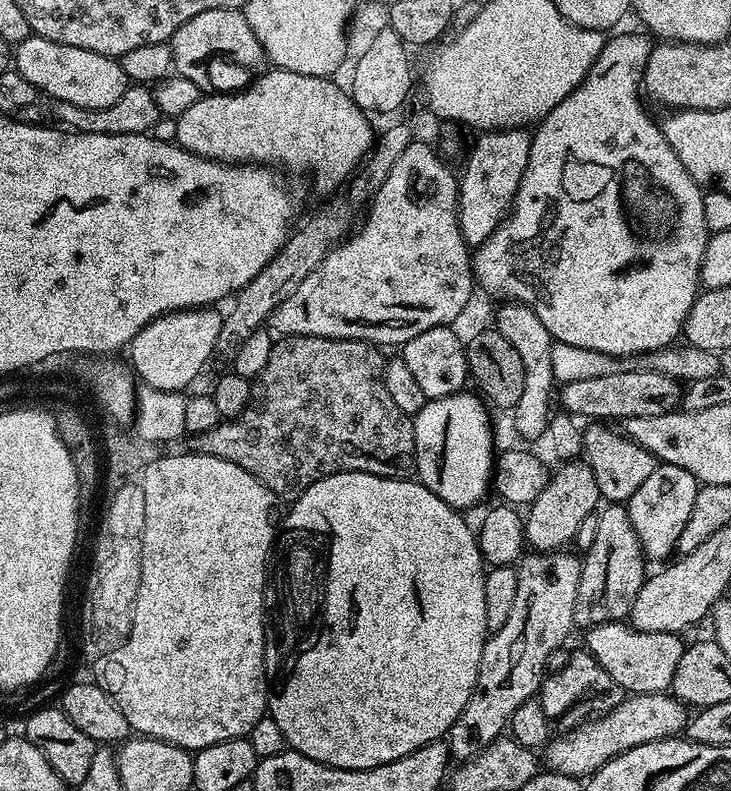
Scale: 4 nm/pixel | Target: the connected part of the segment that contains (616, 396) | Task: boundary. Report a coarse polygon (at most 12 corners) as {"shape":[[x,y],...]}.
{"shape":[[619,372],[558,388],[573,418],[623,422],[677,411],[663,372]]}

